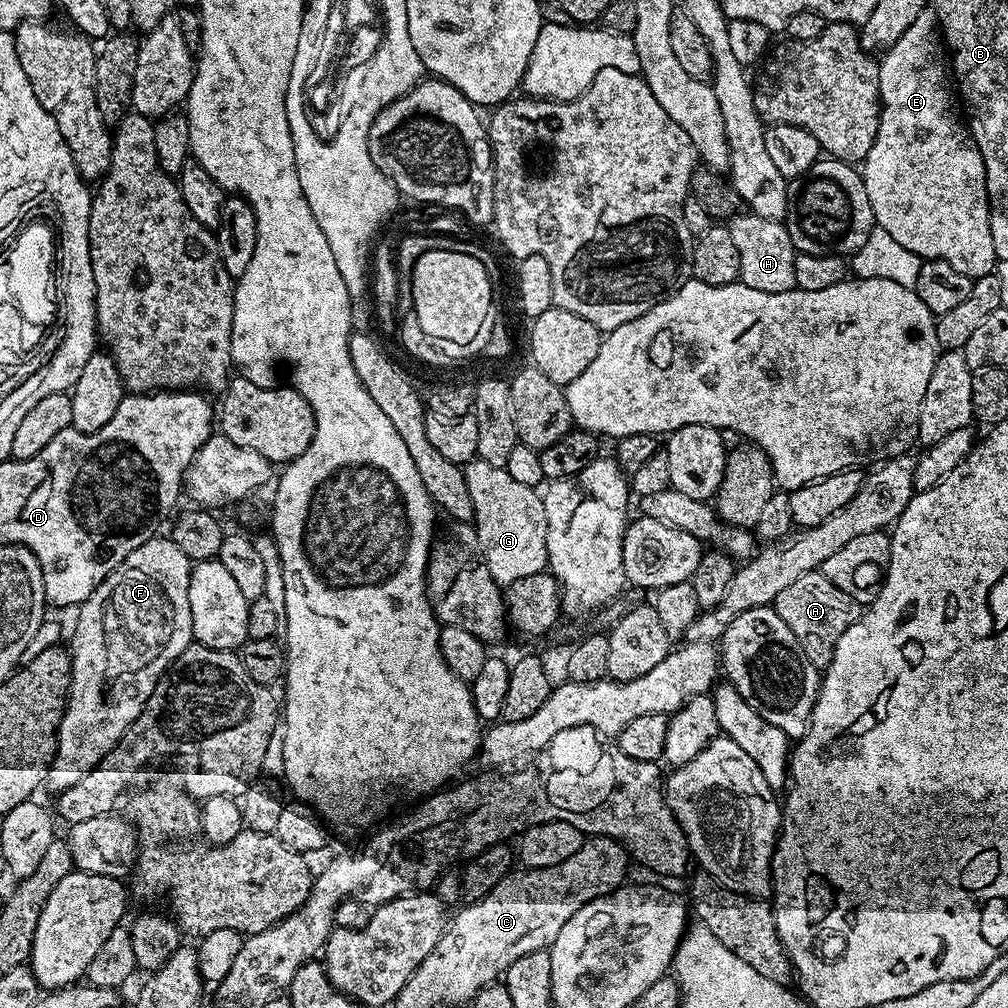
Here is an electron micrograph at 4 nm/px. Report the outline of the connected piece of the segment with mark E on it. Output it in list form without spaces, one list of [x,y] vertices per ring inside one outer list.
[[[929,6],[914,18],[910,30],[898,38],[892,47],[883,53],[879,61],[880,66],[880,125],[874,146],[870,154],[862,162],[862,175],[866,194],[870,198],[872,213],[876,216],[876,224],[886,229],[890,238],[896,239],[901,246],[906,246],[914,254],[918,254],[924,260],[945,260],[959,270],[973,278],[989,275],[995,269],[998,261],[994,254],[994,238],[990,234],[990,210],[988,209],[988,191],[986,190],[986,170],[982,162],[982,154],[978,146],[972,141],[972,134],[968,131],[965,121],[962,119],[961,109],[958,107],[958,96],[954,91],[953,81],[950,79],[950,60],[946,55],[946,44],[940,31],[940,19],[936,17],[935,8]]]

